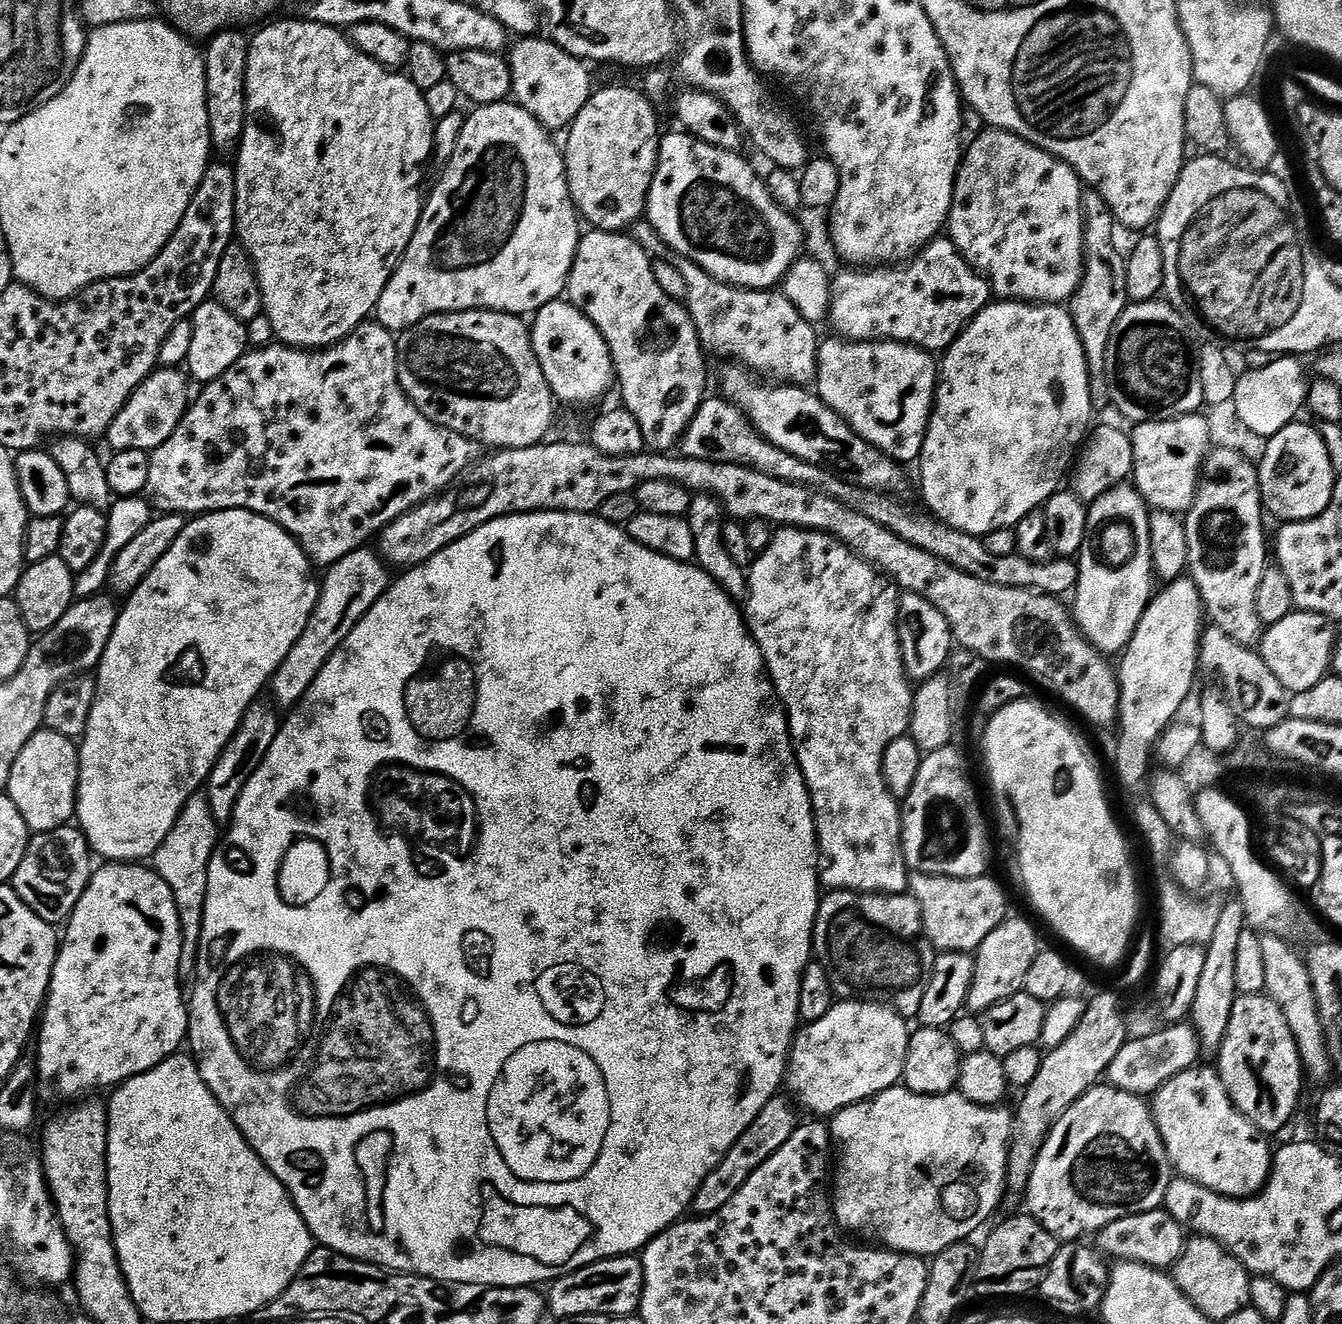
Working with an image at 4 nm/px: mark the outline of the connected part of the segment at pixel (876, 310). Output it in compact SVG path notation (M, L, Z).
M940 234L929 240L917 256L920 257L909 268L876 266L880 268L873 272L840 272L831 277L827 319L832 320L845 341L914 344L917 348L936 354L947 348L968 321L993 299L993 285L968 263L947 235Z

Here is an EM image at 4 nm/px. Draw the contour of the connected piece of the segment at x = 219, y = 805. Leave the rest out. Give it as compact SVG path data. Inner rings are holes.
M257 702L248 707L234 738L230 738L226 750L222 750L218 762L212 767L212 773L208 775L206 795L210 802L210 810L217 822L231 821L246 782L254 774L254 770L258 770L270 746L274 746L274 738L278 738L280 733L282 720L279 715L276 717L277 709L271 703L268 703L269 705L264 703Z

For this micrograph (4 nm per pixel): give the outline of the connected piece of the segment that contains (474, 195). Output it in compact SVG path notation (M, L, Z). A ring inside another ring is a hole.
M507 99L499 100L496 104L481 104L473 107L467 113L462 130L458 134L458 142L447 153L444 169L432 188L432 193L427 193L422 204L420 221L414 230L414 238L410 238L410 246L406 254L400 259L400 265L389 275L386 282L386 290L382 290L382 298L376 300L375 319L383 328L387 328L393 334L407 333L415 328L418 322L422 322L428 316L439 316L445 312L467 312L470 308L487 308L498 312L514 312L517 314L535 314L542 306L546 306L551 300L559 300L565 295L568 287L568 272L576 257L576 251L580 245L582 227L581 217L572 200L568 189L568 168L564 165L564 153L561 145L556 145L551 140L549 129L540 124L527 112L522 105L509 102Z

